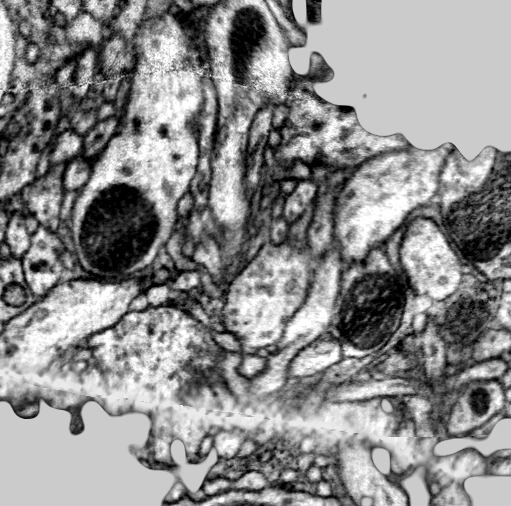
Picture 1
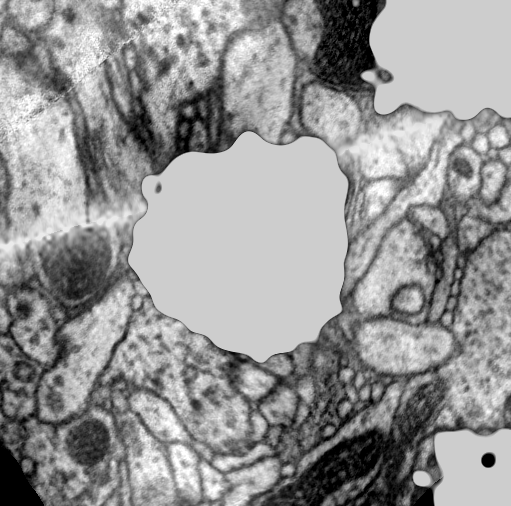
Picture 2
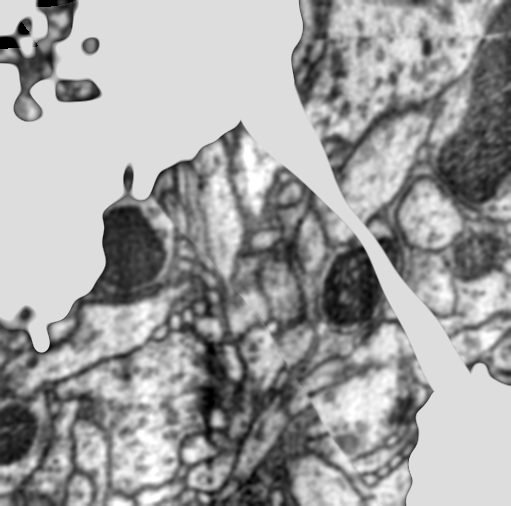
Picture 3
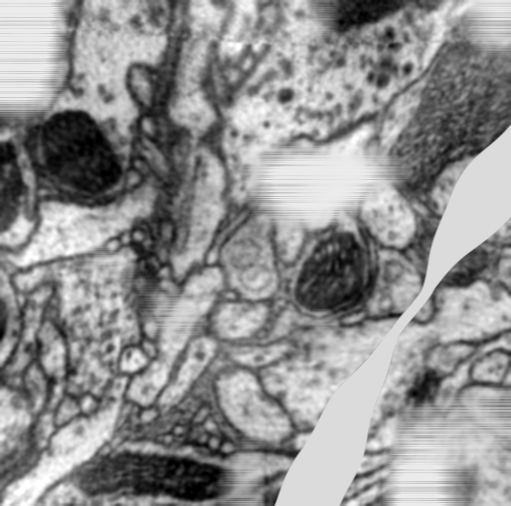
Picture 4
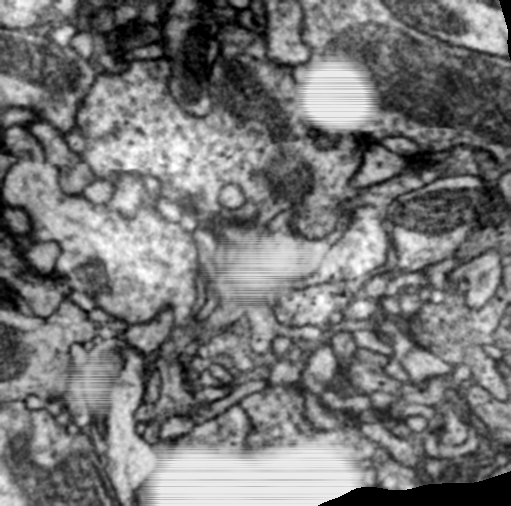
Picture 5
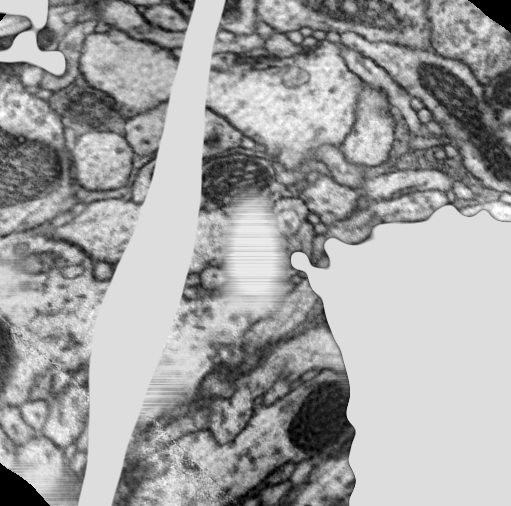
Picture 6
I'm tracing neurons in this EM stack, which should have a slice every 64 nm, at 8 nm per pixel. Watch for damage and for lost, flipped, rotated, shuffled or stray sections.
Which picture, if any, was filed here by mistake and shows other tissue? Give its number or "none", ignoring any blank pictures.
5

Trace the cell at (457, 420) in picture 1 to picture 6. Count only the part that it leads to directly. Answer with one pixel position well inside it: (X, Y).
(167, 15)

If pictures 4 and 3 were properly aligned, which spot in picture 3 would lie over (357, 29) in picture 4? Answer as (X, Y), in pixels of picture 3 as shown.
(399, 22)

